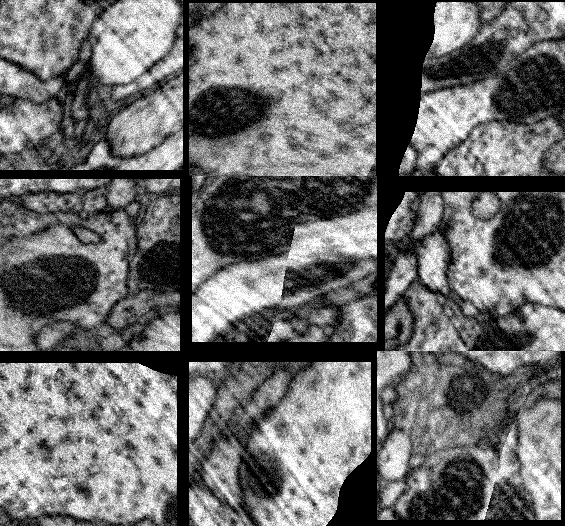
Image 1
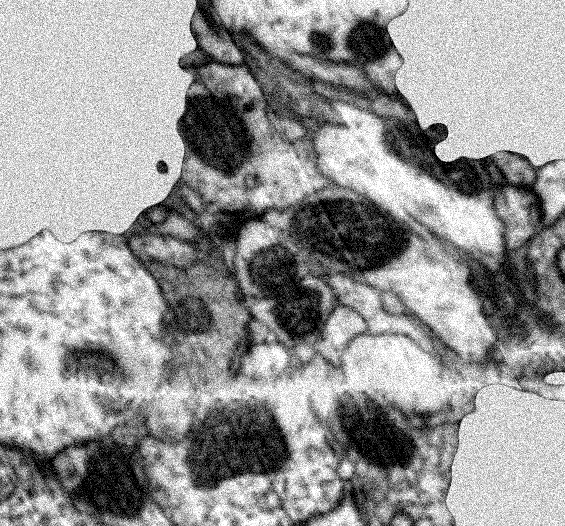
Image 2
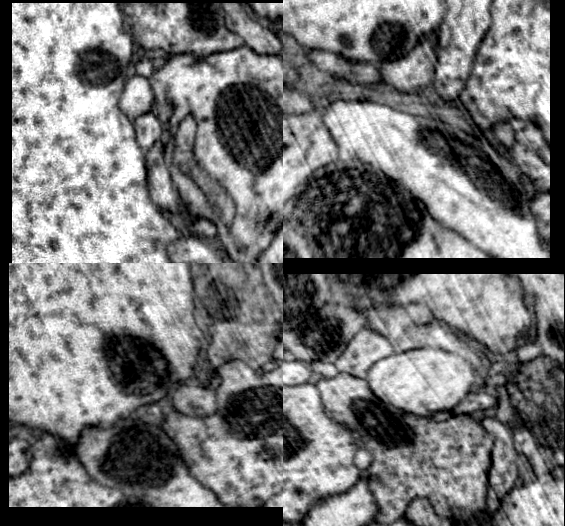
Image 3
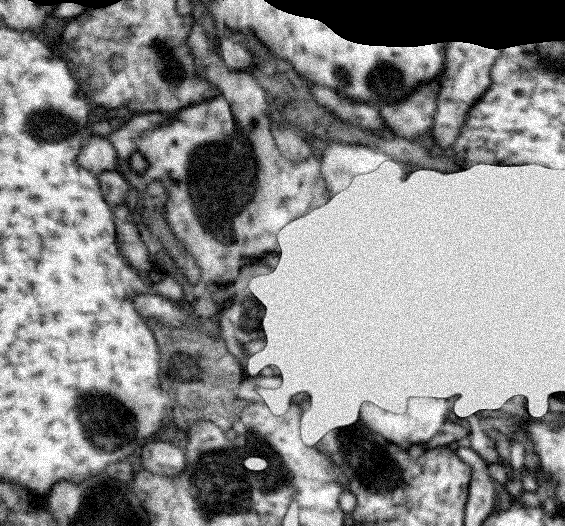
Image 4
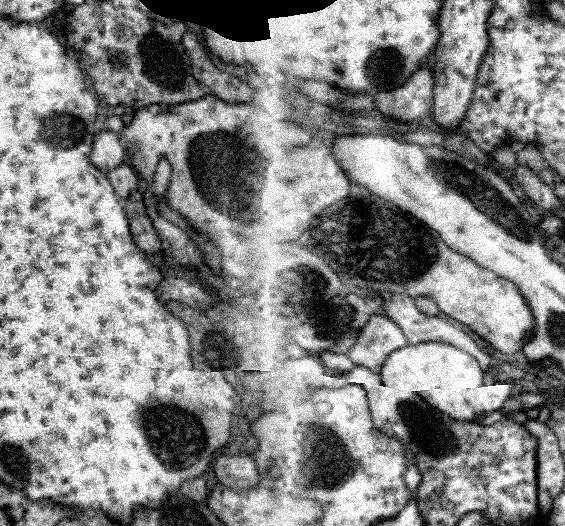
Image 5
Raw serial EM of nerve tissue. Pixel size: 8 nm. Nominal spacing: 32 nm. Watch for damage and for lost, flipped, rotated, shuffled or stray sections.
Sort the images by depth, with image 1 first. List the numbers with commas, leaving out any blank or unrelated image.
1, 5, 3, 4, 2

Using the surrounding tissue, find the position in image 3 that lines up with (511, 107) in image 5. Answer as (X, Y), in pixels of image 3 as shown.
(511, 87)

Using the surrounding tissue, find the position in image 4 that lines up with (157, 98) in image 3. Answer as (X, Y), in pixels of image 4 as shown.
(121, 155)

